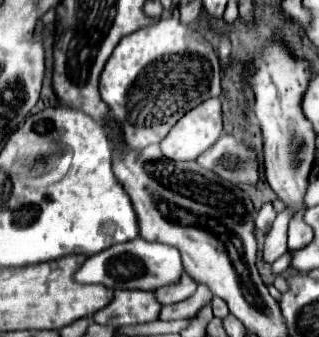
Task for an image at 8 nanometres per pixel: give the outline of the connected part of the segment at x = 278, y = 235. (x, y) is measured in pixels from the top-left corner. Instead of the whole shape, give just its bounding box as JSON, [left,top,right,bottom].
[265,212,287,264]

